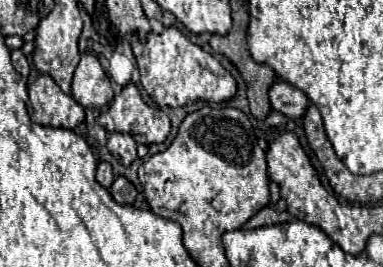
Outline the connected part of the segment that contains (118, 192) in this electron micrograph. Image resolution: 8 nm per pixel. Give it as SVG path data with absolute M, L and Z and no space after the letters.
M117 177L117 179L113 181L113 185L111 185L109 191L111 191L113 199L115 199L117 203L121 203L121 205L133 205L133 201L135 201L135 197L137 197L137 191L135 191L133 183L127 181L125 177Z

